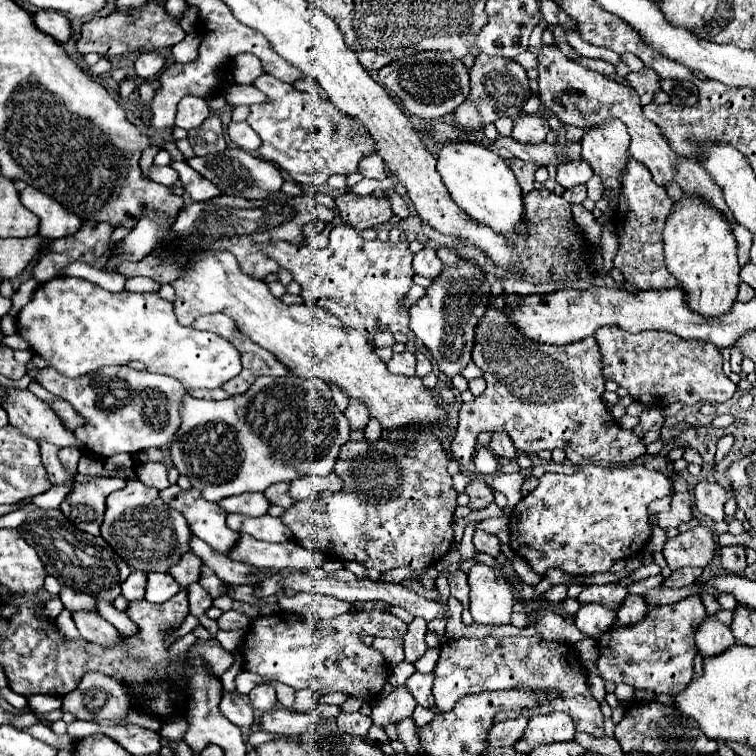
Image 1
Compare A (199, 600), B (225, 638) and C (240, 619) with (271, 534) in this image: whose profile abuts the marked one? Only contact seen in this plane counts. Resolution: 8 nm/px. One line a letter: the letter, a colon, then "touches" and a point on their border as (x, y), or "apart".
A: apart
B: apart
C: apart

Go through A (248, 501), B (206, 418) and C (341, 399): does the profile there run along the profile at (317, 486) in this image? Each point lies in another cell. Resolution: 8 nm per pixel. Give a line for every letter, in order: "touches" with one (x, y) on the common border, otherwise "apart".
A: apart
B: touches (311, 475)
C: apart

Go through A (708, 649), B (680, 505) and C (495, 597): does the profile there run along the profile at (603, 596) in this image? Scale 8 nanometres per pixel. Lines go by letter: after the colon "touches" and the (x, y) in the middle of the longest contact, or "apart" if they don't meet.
A: apart
B: apart
C: apart

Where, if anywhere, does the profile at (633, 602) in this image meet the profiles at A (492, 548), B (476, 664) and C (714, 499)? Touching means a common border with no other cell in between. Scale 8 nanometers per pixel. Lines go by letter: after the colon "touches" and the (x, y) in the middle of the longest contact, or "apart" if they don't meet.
A: apart
B: apart
C: apart

